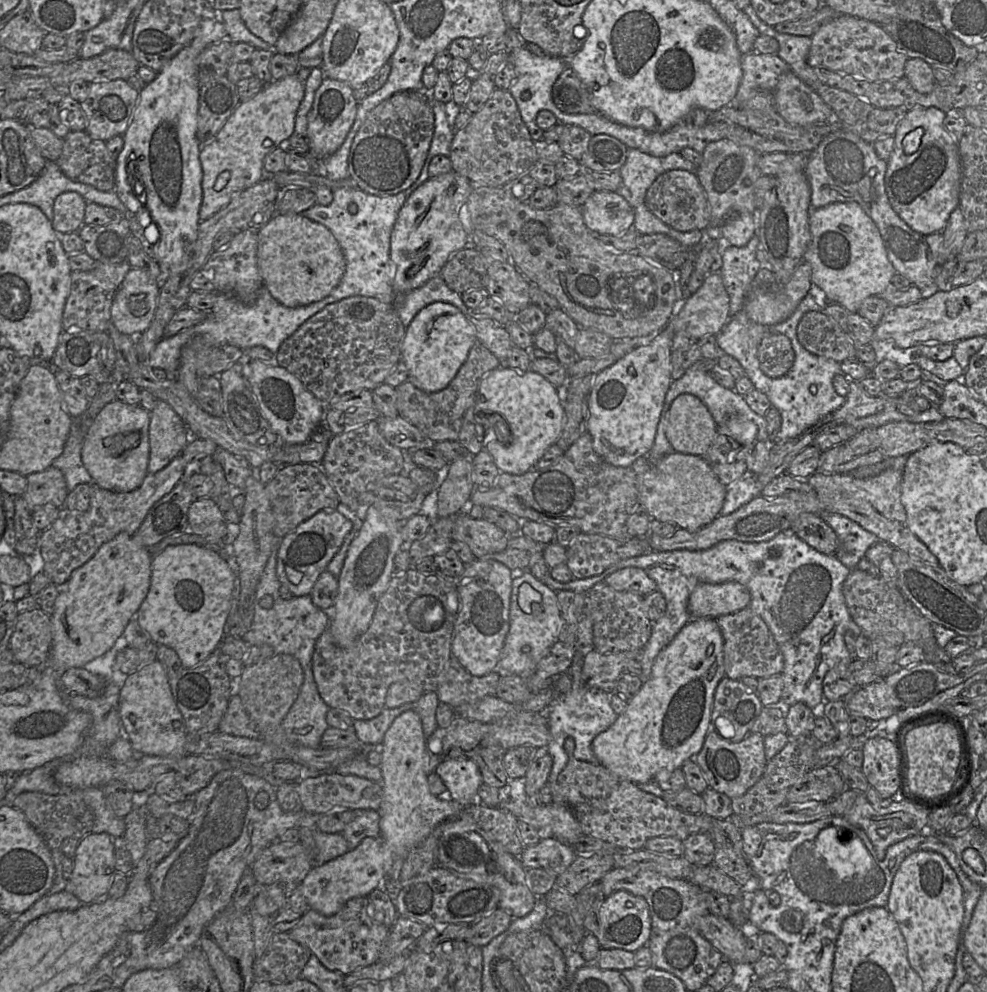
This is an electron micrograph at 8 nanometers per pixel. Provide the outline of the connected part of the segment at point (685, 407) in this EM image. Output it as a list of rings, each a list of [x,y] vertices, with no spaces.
[[[684,393],[667,413],[666,437],[677,453],[704,457],[716,436],[715,421],[695,395]]]

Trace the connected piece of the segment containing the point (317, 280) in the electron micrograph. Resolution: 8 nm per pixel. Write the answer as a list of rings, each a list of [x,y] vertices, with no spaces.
[[[275,214],[258,231],[257,265],[264,286],[286,307],[299,307],[327,297],[341,282],[346,260],[341,246],[324,225],[302,214]]]

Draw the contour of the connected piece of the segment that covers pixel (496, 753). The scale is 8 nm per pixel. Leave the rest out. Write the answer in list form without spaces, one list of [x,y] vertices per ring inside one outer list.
[[[501,746],[476,747],[468,752],[466,756],[478,765],[482,783],[499,789],[509,781],[503,767],[505,753],[506,750]]]

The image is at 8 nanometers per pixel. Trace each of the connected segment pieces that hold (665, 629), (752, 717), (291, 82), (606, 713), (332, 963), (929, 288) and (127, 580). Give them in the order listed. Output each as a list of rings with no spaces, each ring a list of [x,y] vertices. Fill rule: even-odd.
[[[786,529],[763,542],[724,540],[700,551],[649,551],[620,560],[596,576],[561,583],[549,574],[543,583],[556,592],[570,590],[586,593],[596,583],[626,567],[643,569],[655,581],[657,590],[666,601],[665,614],[653,623],[650,638],[639,653],[644,677],[642,683],[649,678],[658,654],[691,620],[688,600],[699,583],[734,581],[749,590],[751,601],[748,607],[767,624],[784,657],[781,673],[784,688],[780,707],[788,708],[802,702],[809,708],[814,708],[824,701],[822,684],[826,673],[840,661],[851,661],[854,658],[847,650],[844,634],[851,631],[857,637],[862,634],[862,630],[850,616],[842,590],[851,569],[835,555],[823,554],[812,548],[792,529]]]
[[[724,676],[715,690],[710,730],[716,731],[716,719],[725,717],[730,720],[735,730],[733,737],[725,739],[739,742],[751,733],[763,707],[757,692],[751,691],[740,680]]]
[[[296,74],[272,80],[254,97],[240,102],[218,133],[207,144],[202,144],[199,155],[203,172],[200,221],[213,216],[227,206],[233,197],[263,179],[265,156],[284,146],[294,133],[296,114],[304,91],[305,83]],[[224,171],[229,172],[230,178],[221,191],[215,191],[214,184]]]
[[[575,645],[574,659],[567,671],[571,677],[571,689],[559,694],[546,710],[548,729],[550,730],[550,741],[546,750],[552,757],[552,769],[548,783],[553,783],[557,779],[571,757],[580,761],[597,764],[598,760],[591,747],[592,741],[598,734],[607,730],[618,717],[610,704],[611,694],[597,688],[585,687],[582,684],[581,672],[583,657],[588,650],[587,648]],[[568,737],[573,738],[575,742],[575,748],[571,756],[564,749],[564,741]]]
[[[367,897],[350,899],[334,915],[324,916],[309,909],[298,925],[288,932],[290,938],[306,947],[321,964],[331,971],[349,975],[359,968],[368,967],[378,962],[380,949],[386,940],[390,928],[375,922],[369,916]]]
[[[847,127],[835,128],[821,143],[809,154],[809,161],[805,174],[811,188],[812,209],[821,208],[836,202],[856,202],[864,212],[873,220],[881,235],[889,261],[895,271],[908,278],[911,283],[923,293],[939,291],[935,283],[935,267],[938,264],[938,254],[943,242],[942,232],[922,235],[912,230],[893,210],[884,185],[887,170],[887,161],[880,159],[874,150],[873,144],[862,140]]]
[[[120,532],[104,543],[89,561],[74,570],[65,585],[59,588],[54,611],[50,616],[52,640],[48,660],[58,677],[68,669],[84,668],[85,664],[109,651],[123,635],[127,624],[136,618],[137,611],[148,594],[152,558],[149,549],[136,540],[136,535]]]

